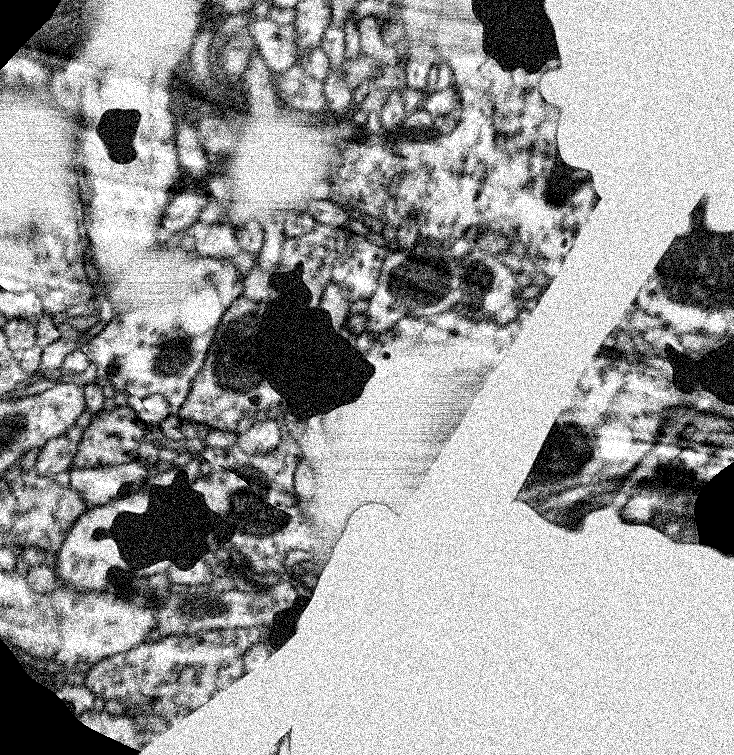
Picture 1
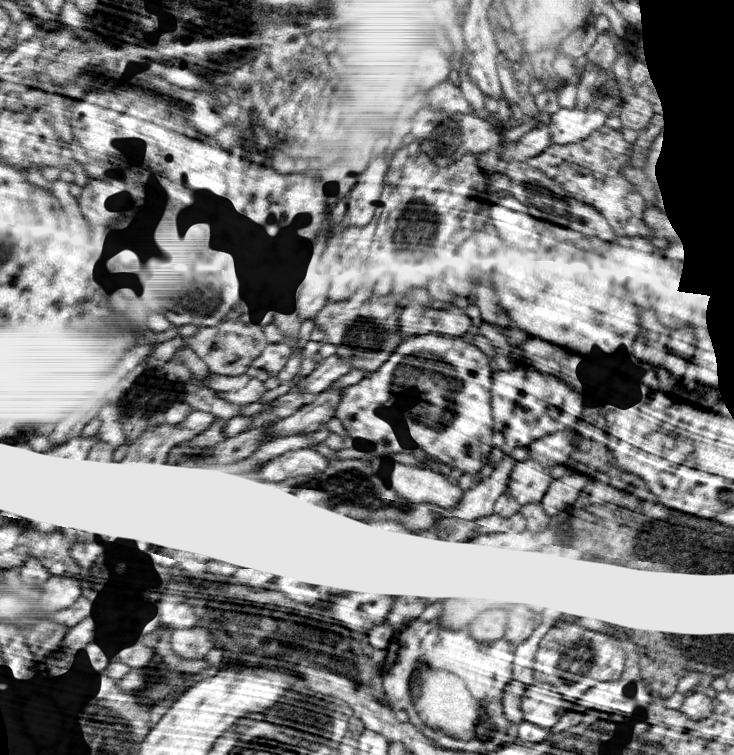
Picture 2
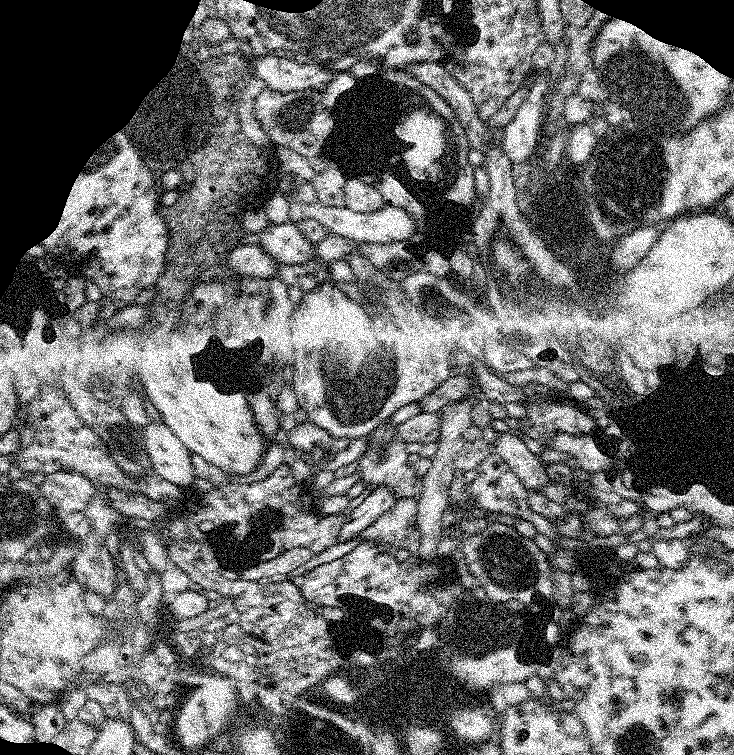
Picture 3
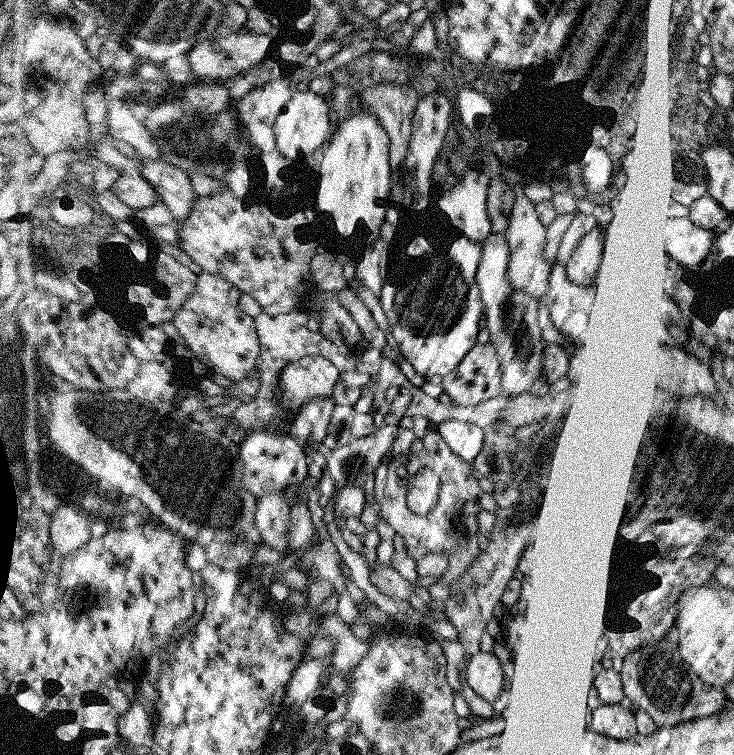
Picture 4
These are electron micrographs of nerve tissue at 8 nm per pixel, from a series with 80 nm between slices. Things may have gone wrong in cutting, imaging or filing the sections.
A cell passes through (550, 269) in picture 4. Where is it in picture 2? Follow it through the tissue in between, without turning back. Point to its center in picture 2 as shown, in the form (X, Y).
(528, 483)

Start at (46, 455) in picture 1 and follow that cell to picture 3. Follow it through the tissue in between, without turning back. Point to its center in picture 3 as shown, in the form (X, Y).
(251, 259)

